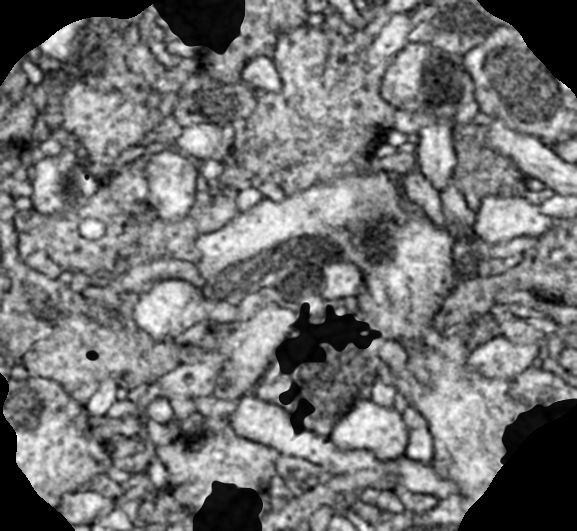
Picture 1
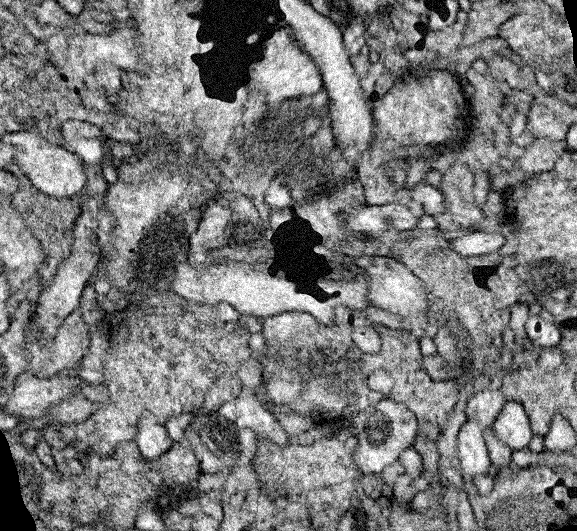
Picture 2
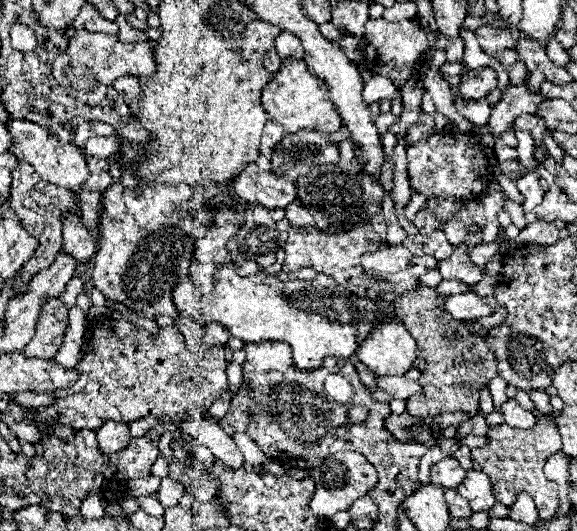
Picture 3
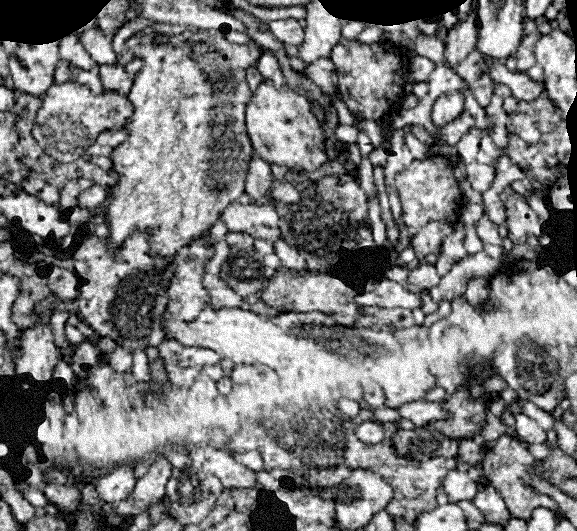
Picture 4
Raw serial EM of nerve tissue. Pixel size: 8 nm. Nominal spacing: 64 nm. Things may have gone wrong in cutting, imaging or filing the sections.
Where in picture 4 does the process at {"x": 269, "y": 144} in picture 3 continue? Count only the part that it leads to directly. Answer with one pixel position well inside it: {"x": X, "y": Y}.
{"x": 258, "y": 177}

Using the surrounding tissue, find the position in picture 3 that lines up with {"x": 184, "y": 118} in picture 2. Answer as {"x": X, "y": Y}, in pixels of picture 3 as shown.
{"x": 199, "y": 124}

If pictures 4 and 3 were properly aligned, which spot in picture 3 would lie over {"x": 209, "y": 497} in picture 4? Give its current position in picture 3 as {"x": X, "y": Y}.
{"x": 201, "y": 470}

